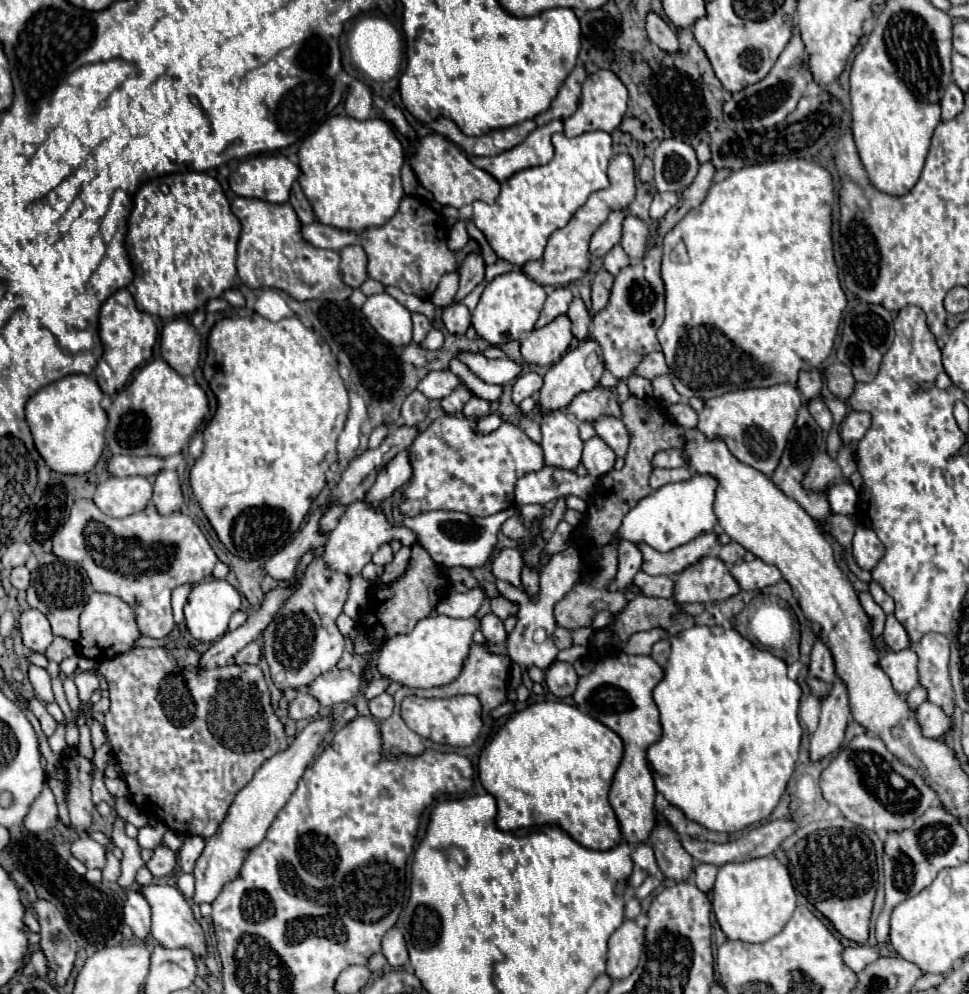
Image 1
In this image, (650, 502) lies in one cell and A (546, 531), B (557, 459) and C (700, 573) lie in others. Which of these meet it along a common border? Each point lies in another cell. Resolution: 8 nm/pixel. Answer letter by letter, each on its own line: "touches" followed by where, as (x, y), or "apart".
A: apart
B: apart
C: apart

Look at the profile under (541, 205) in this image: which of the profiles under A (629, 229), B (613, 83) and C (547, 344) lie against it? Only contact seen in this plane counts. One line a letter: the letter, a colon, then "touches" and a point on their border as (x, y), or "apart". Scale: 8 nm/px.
A: apart
B: touches (586, 132)
C: apart

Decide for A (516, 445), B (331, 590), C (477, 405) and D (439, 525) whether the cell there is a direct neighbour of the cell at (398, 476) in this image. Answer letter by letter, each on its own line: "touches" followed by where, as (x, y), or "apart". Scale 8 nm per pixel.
A: touches (412, 470)
B: apart
C: apart
D: apart

